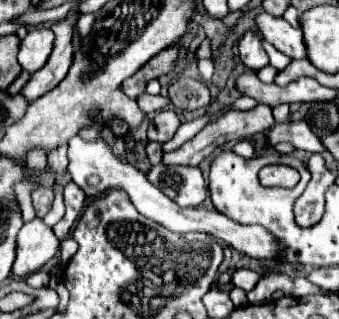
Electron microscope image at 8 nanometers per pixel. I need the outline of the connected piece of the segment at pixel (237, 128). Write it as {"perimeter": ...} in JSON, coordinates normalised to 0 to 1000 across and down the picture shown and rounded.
{"perimeter":[[[758,326],[746,345],[729,345],[729,351],[670,351],[658,370],[646,370],[640,382],[617,382],[575,433],[563,433],[558,445],[546,445],[534,464],[510,470],[510,476],[493,476],[481,489],[481,514],[528,514],[528,520],[587,520],[593,502],[605,502],[617,483],[628,483],[646,458],[670,451],[670,445],[699,445],[699,439],[717,439],[729,426],[746,426],[758,414],[782,414],[794,408],[799,395],[811,389],[805,376],[805,351],[799,351],[799,332],[782,332],[782,326]]]}

